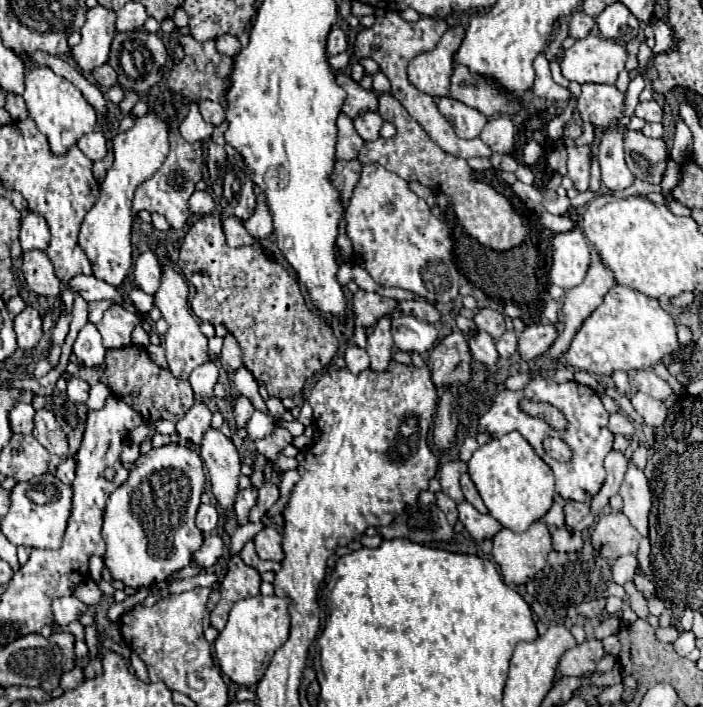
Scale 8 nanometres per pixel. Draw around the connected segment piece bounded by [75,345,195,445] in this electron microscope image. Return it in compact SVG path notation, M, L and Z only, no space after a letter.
M127 345L121 349L107 349L103 369L101 367L83 367L83 369L79 369L79 373L75 377L87 381L89 385L103 381L115 397L123 399L127 405L131 405L143 417L144 424L130 433L130 440L138 445L155 435L155 429L153 429L155 421L167 419L167 421L177 423L195 403L195 395L193 395L189 381L175 379L167 369L157 367L151 361L147 349L139 347L139 345Z

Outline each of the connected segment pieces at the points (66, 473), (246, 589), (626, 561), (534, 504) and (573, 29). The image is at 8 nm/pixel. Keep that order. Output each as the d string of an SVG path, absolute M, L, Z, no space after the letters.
M67 459L57 467L55 477L59 477L65 485L71 485L75 479L75 459Z
M235 553L229 563L227 563L227 575L223 577L221 585L219 585L219 593L221 593L221 601L217 603L217 607L211 611L211 625L215 629L223 629L229 617L231 607L245 597L253 597L259 595L259 585L261 585L261 577L259 573L245 565L243 559L239 557L239 553Z
M623 555L623 559L617 559L613 563L613 579L617 585L633 583L635 573L637 573L637 559L633 555Z
M519 431L481 445L469 459L469 475L489 513L511 531L525 531L531 523L539 521L553 503L553 471Z
M575 11L571 15L571 19L569 19L569 35L573 39L583 39L583 37L587 37L591 33L593 25L595 25L595 19L593 17L583 15L581 11Z

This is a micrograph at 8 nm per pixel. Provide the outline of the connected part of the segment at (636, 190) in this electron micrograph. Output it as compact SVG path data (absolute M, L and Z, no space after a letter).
M637 179L631 187L619 191L619 193L615 193L615 195L619 195L619 197L629 197L629 195L647 195L647 193L651 193L651 191L657 191L657 193L659 193L659 191L661 191L660 185L643 183L641 179Z

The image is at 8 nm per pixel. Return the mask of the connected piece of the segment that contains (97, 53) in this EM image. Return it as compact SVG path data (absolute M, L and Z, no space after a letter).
M101 5L87 11L87 21L81 27L81 43L71 49L73 59L85 73L107 63L115 33L115 11Z

